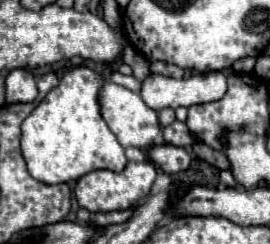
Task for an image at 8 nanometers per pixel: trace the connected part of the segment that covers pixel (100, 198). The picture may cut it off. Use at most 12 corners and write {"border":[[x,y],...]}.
{"border":[[129,161],[101,169],[75,185],[91,213],[123,211],[149,195],[153,163]]}

